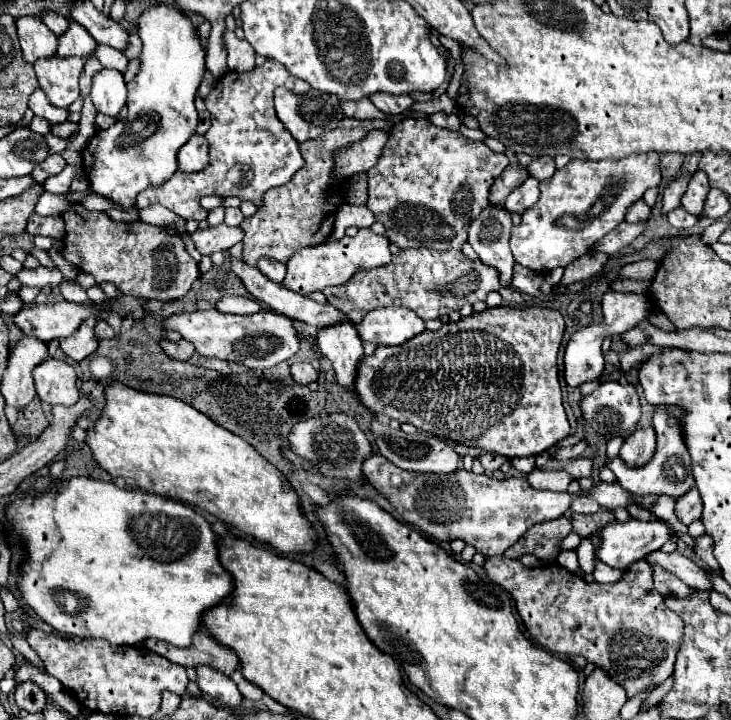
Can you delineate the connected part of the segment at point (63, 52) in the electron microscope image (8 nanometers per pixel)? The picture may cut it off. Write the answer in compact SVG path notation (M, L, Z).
M70 23L68 31L58 37L58 55L60 57L72 57L72 55L90 55L96 49L94 37L82 29L78 23Z

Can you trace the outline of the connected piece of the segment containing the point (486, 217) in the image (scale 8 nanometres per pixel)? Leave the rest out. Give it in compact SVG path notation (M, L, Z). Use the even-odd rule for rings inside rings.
M488 205L468 227L468 243L472 245L472 249L476 251L476 255L480 257L482 263L498 269L502 287L512 285L512 273L514 273L514 257L512 257L512 251L508 245L510 231L512 231L512 219L510 219L510 211L504 205L498 205L498 207Z

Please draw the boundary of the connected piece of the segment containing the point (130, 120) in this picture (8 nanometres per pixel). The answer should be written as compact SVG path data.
M172 3L144 9L136 31L142 39L140 71L128 83L128 115L104 131L96 131L82 151L90 189L124 209L136 205L136 195L168 181L176 165L178 149L194 135L198 113L194 97L206 71L206 51L196 27L186 13Z

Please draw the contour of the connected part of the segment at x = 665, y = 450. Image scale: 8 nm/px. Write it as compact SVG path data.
M660 407L660 409L654 409L654 429L658 431L658 445L656 445L654 457L648 463L644 463L642 467L628 467L626 463L622 463L622 459L616 459L608 465L614 471L618 483L638 499L642 509L648 509L648 511L654 505L654 499L658 499L660 495L670 495L674 499L680 499L682 495L686 495L686 491L690 491L694 487L690 455L686 451L678 421L672 419Z

